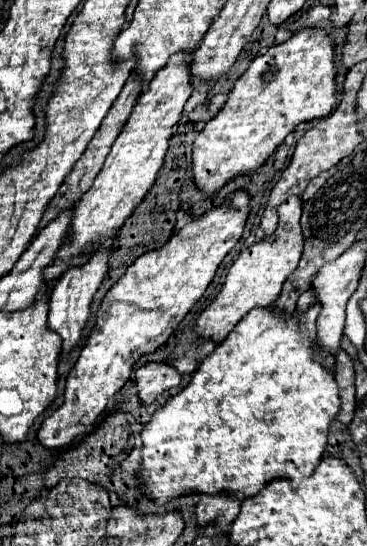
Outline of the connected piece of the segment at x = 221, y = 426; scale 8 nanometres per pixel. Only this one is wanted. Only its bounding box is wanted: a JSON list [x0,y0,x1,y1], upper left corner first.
[141,303,341,505]

